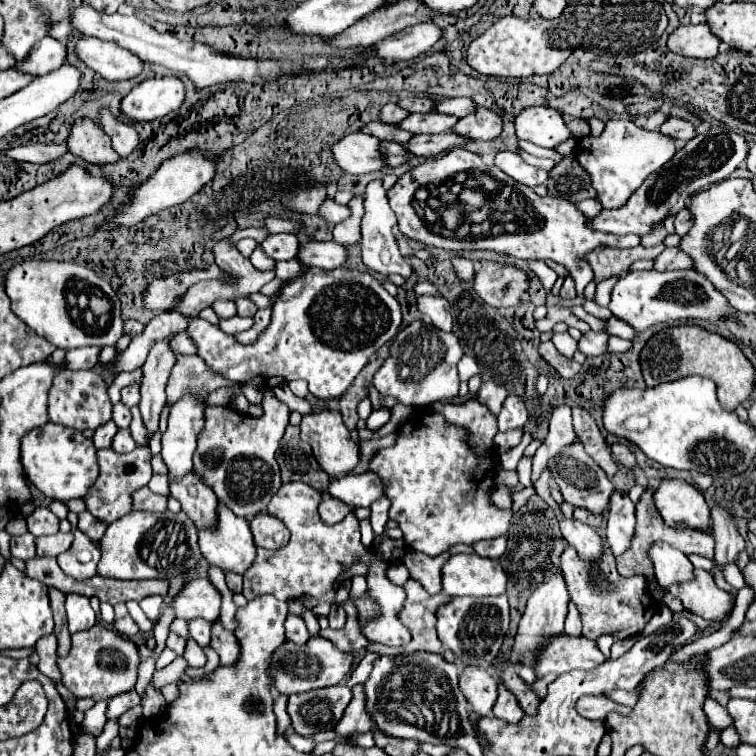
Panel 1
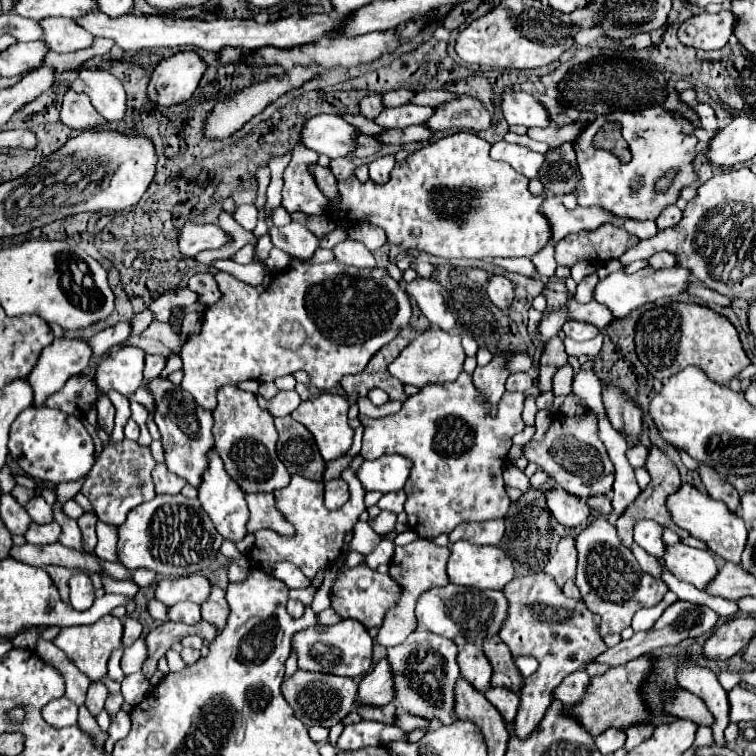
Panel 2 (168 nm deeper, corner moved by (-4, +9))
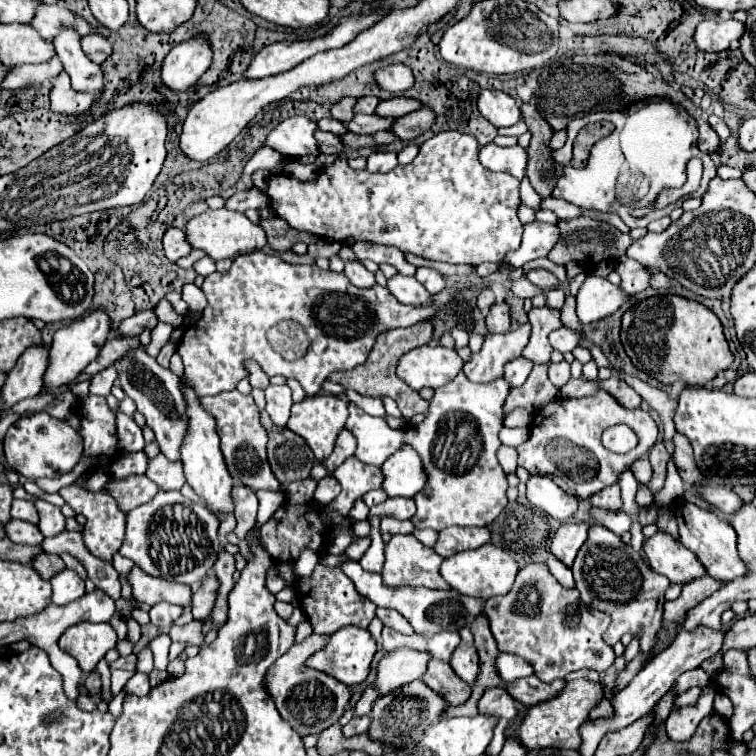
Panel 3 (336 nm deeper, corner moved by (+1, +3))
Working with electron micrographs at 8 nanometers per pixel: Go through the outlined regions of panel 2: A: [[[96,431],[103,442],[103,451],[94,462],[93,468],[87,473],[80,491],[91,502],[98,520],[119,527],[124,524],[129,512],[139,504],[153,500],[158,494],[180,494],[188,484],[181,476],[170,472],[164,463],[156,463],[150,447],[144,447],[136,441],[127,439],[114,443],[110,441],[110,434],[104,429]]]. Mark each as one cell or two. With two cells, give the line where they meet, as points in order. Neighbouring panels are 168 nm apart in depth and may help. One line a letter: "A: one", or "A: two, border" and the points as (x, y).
A: two, border (156, 463), (151, 471), (156, 494)

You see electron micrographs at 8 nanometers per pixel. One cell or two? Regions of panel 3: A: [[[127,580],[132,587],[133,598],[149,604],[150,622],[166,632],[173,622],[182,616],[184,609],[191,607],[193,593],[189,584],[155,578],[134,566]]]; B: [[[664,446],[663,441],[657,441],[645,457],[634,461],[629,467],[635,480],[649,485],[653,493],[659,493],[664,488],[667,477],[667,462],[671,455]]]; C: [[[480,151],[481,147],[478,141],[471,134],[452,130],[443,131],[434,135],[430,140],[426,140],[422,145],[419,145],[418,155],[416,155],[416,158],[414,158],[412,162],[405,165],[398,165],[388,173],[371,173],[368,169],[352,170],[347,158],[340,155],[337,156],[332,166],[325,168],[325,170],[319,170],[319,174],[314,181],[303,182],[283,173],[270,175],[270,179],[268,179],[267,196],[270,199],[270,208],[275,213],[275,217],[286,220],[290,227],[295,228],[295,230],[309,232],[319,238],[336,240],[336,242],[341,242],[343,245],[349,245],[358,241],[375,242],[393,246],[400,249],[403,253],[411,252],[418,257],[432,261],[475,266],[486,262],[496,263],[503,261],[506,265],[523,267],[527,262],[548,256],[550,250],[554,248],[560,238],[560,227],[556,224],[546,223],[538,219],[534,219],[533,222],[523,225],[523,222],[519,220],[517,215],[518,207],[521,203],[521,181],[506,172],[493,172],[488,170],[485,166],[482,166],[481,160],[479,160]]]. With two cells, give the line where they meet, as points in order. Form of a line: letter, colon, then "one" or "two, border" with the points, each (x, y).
A: two, border (151, 606), (159, 601), (168, 601), (179, 605), (183, 609)
B: two, border (646, 455), (652, 471), (648, 481), (649, 484)
C: two, border (523, 225), (519, 246), (509, 252), (503, 258), (503, 261)

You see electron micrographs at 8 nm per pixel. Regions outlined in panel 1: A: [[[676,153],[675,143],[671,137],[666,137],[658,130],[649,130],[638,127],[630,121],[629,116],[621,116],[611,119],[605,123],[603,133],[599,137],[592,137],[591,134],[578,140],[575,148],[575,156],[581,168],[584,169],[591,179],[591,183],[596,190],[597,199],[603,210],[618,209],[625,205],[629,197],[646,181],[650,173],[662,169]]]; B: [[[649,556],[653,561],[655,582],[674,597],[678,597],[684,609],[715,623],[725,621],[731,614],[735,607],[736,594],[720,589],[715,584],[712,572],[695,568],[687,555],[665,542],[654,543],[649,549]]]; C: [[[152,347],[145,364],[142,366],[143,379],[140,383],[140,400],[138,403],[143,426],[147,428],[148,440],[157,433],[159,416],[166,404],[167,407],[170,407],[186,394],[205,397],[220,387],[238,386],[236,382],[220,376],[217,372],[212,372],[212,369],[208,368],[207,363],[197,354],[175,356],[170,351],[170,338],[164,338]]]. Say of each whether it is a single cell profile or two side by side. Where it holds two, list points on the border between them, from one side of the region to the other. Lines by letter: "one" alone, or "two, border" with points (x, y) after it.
A: one
B: two, border (696, 568), (690, 581), (673, 584), (667, 589)
C: two, border (176, 356), (164, 389), (166, 403)

